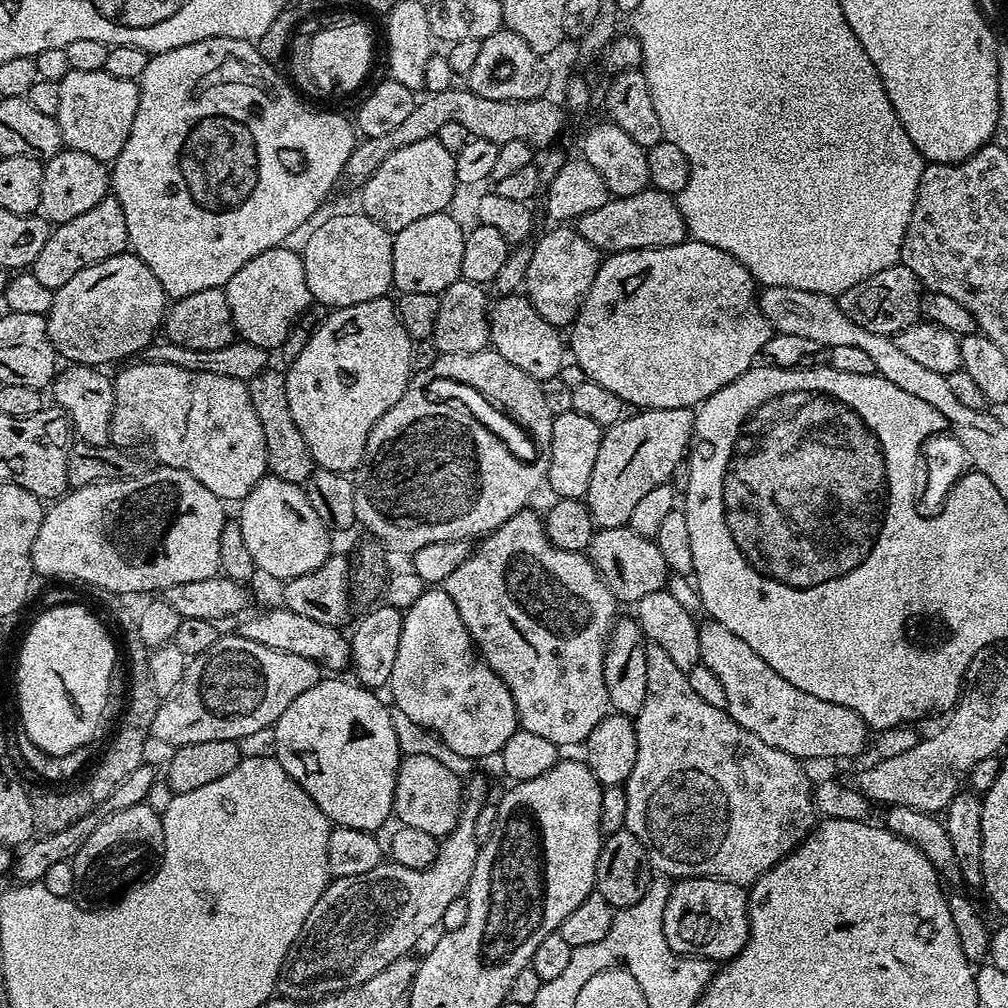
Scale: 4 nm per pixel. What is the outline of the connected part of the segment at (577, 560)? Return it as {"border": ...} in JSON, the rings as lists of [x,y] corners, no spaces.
{"border":[[[525,510],[514,514],[514,518],[510,518],[500,528],[494,529],[483,537],[475,545],[472,555],[466,558],[466,562],[462,562],[454,570],[454,574],[450,574],[450,578],[444,580],[442,588],[443,591],[450,594],[480,659],[490,666],[490,670],[494,670],[494,674],[498,674],[498,678],[502,678],[502,682],[510,690],[510,694],[514,698],[519,727],[530,734],[538,734],[541,738],[550,738],[550,742],[554,742],[557,746],[583,745],[584,741],[588,739],[590,730],[594,730],[594,726],[598,726],[598,722],[602,722],[610,712],[604,681],[604,645],[606,630],[611,629],[618,616],[616,597],[605,586],[603,578],[598,575],[596,567],[588,560],[587,555],[584,552],[558,550],[558,546],[550,543],[548,535],[544,532],[543,519],[539,515],[536,517],[532,510]]]}

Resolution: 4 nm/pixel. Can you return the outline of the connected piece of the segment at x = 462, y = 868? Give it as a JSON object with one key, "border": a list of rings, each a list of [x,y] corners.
{"border":[[[476,776],[466,784],[466,799],[460,809],[460,817],[452,833],[440,840],[438,858],[422,870],[410,870],[401,864],[385,862],[370,870],[370,874],[358,874],[358,878],[333,879],[324,892],[314,902],[314,910],[306,918],[300,936],[288,952],[276,980],[275,991],[286,1000],[319,1000],[322,996],[332,996],[347,988],[374,978],[378,970],[386,970],[390,962],[409,955],[412,947],[431,930],[436,928],[445,913],[446,906],[454,898],[465,895],[468,883],[474,874],[474,862],[480,853],[481,841],[476,840],[476,823],[483,810],[484,795],[488,788],[484,780]]]}

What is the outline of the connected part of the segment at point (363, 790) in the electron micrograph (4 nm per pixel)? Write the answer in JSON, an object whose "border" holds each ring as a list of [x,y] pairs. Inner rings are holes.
{"border":[[[344,678],[320,679],[282,710],[282,718],[278,718],[274,725],[274,759],[284,767],[286,774],[290,774],[290,778],[294,778],[294,782],[298,782],[298,786],[302,786],[302,790],[306,790],[306,794],[310,794],[318,810],[322,810],[333,825],[376,834],[388,816],[390,820],[393,815],[394,786],[402,759],[400,740],[396,737],[396,724],[388,713],[389,705],[384,705],[375,691],[351,679],[340,679]]]}

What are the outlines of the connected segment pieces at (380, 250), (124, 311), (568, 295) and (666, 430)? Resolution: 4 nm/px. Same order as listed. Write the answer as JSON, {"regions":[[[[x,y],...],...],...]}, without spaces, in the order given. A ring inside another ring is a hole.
{"regions":[[[[344,212],[322,221],[302,247],[306,286],[313,301],[328,310],[387,297],[392,288],[393,233],[356,212]]],[[[126,251],[114,258],[106,258],[106,262],[86,266],[86,270],[78,270],[78,274],[74,274],[74,278],[66,282],[66,286],[55,289],[46,319],[50,342],[63,359],[65,356],[65,361],[73,364],[108,366],[104,364],[112,364],[115,360],[127,361],[132,358],[127,356],[140,351],[143,353],[157,339],[164,322],[165,311],[166,297],[162,290],[162,282],[154,278],[154,270],[150,270],[146,262],[142,262],[140,257],[131,251]]],[[[552,226],[537,244],[531,245],[530,266],[526,266],[523,295],[554,327],[564,330],[576,320],[582,302],[600,269],[602,254],[572,226]]],[[[666,407],[643,409],[634,414],[605,429],[601,435],[597,461],[584,497],[592,521],[599,528],[625,527],[639,499],[654,486],[670,480],[676,463],[685,457],[691,443],[693,409]]]]}

